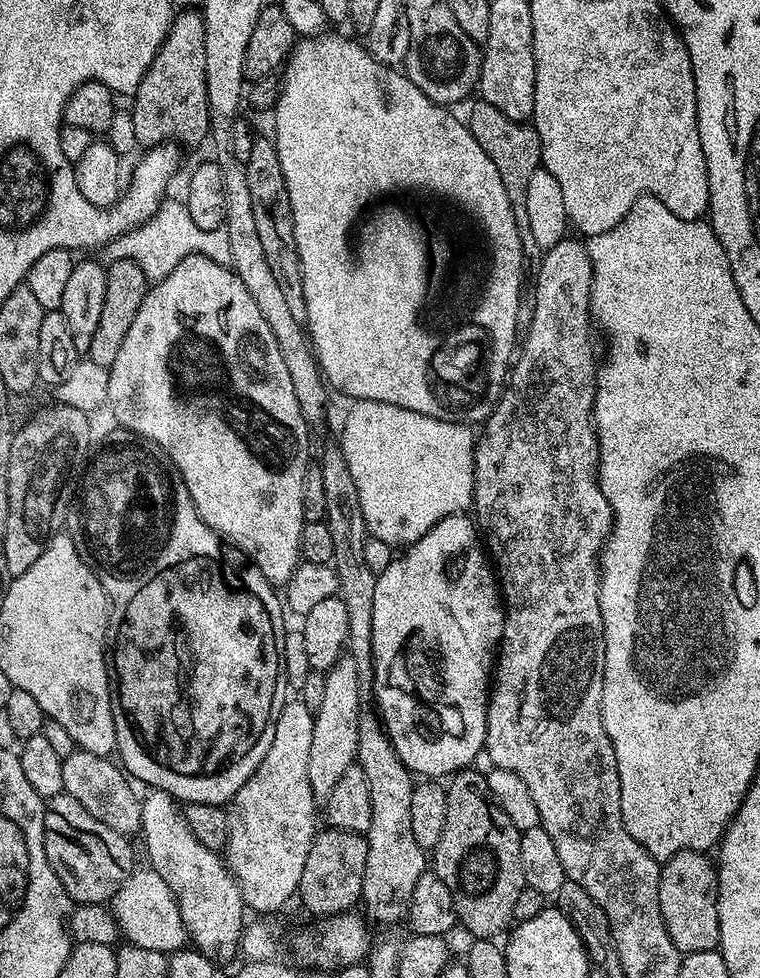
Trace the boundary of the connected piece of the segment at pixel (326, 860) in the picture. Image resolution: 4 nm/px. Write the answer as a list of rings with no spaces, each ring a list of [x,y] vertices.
[[[331,826],[317,831],[310,846],[310,854],[306,854],[306,866],[302,866],[302,878],[298,889],[298,900],[304,903],[308,912],[313,912],[319,918],[336,916],[339,912],[353,909],[361,899],[360,891],[366,874],[366,854],[368,853],[368,841],[359,832],[347,832],[341,828]]]

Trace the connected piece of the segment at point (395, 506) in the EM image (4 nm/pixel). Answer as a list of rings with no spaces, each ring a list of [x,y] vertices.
[[[387,398],[381,400],[360,400],[357,399],[352,409],[344,416],[344,429],[340,432],[338,447],[341,454],[346,458],[350,478],[354,478],[354,490],[358,490],[358,502],[362,506],[362,518],[366,518],[368,535],[374,538],[382,538],[382,542],[393,546],[407,546],[418,542],[418,538],[425,536],[439,520],[445,520],[448,516],[454,516],[471,509],[474,504],[474,493],[476,490],[476,446],[477,437],[472,437],[473,429],[467,424],[455,420],[439,420],[426,414],[418,414],[414,410],[406,410],[394,406]]]

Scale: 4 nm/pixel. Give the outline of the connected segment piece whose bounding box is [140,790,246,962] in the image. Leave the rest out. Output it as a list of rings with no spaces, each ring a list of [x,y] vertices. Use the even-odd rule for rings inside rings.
[[[159,790],[147,794],[149,796],[143,797],[140,806],[140,823],[144,848],[152,859],[149,860],[150,867],[175,894],[184,929],[201,954],[217,962],[234,959],[236,952],[238,956],[240,937],[246,927],[246,905],[236,879],[228,871],[221,853],[207,848],[192,833],[176,797]]]

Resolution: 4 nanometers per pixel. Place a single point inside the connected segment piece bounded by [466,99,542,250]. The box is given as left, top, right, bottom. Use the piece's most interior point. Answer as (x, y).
(514, 147)

